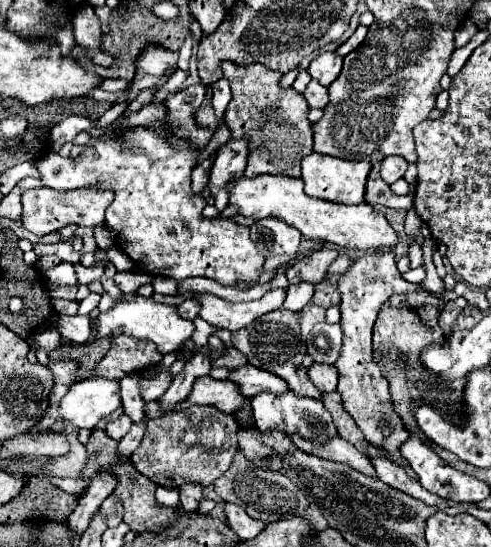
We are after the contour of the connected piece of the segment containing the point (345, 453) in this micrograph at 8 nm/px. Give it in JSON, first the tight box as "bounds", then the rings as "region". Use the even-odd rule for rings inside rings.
{"bounds":[291,435,377,477],"region":[[[297,435],[291,437],[291,441],[297,445],[297,449],[305,451],[305,453],[313,453],[313,455],[319,455],[323,459],[329,459],[329,461],[339,461],[339,463],[347,463],[349,467],[353,467],[355,471],[363,473],[363,475],[369,475],[369,477],[377,477],[371,461],[367,455],[361,455],[355,445],[351,445],[349,441],[345,441],[343,437],[335,437],[331,439],[331,443],[325,443],[323,447],[315,445],[315,443],[309,443]]]}

